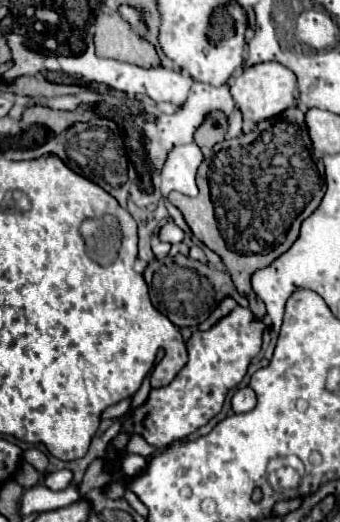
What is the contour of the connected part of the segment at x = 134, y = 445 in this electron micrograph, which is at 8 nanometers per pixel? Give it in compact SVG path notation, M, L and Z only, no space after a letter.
M133 436L131 440L129 440L129 444L127 444L127 452L129 454L139 454L139 456L149 456L149 454L153 454L157 448L155 446L151 446L151 444L147 444L141 436Z

